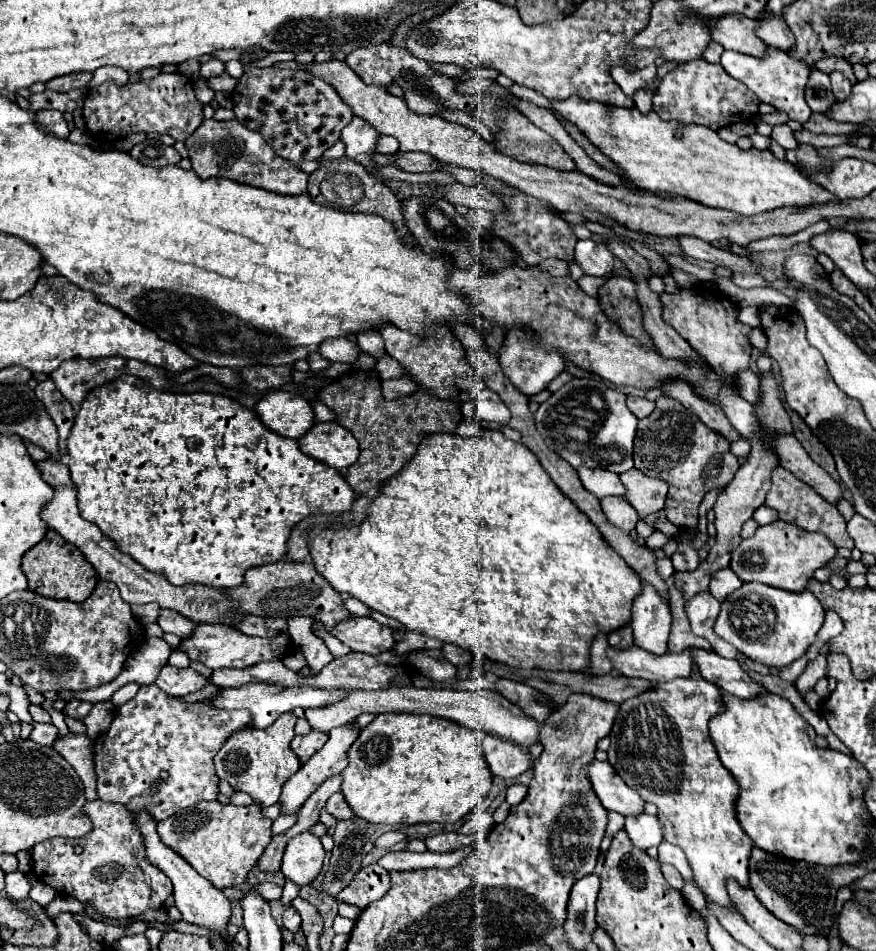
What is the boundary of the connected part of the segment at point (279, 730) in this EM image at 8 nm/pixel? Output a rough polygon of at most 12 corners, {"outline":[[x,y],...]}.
{"outline":[[296,715],[234,733],[214,757],[218,777],[274,805],[300,769]]}

